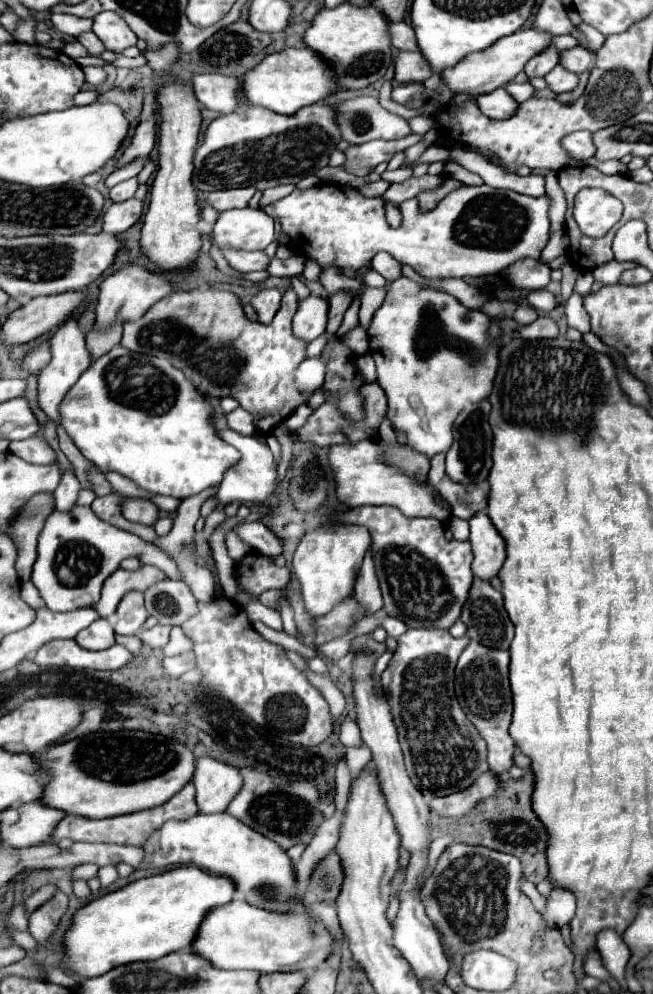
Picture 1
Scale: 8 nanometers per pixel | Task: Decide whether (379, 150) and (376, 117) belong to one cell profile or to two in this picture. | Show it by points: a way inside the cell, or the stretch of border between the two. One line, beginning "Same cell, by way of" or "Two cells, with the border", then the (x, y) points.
Two cells, with the border (351, 146), (359, 146), (359, 144), (365, 144), (365, 142), (372, 142), (375, 140), (391, 141), (403, 139), (406, 137), (410, 137), (412, 133)

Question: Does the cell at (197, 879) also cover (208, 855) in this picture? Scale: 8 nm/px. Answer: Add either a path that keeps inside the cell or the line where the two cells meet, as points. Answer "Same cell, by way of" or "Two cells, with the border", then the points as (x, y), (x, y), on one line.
Two cells, with the border (180, 865), (193, 865), (215, 876), (225, 877), (228, 881), (232, 882), (232, 885), (235, 885), (235, 896)

